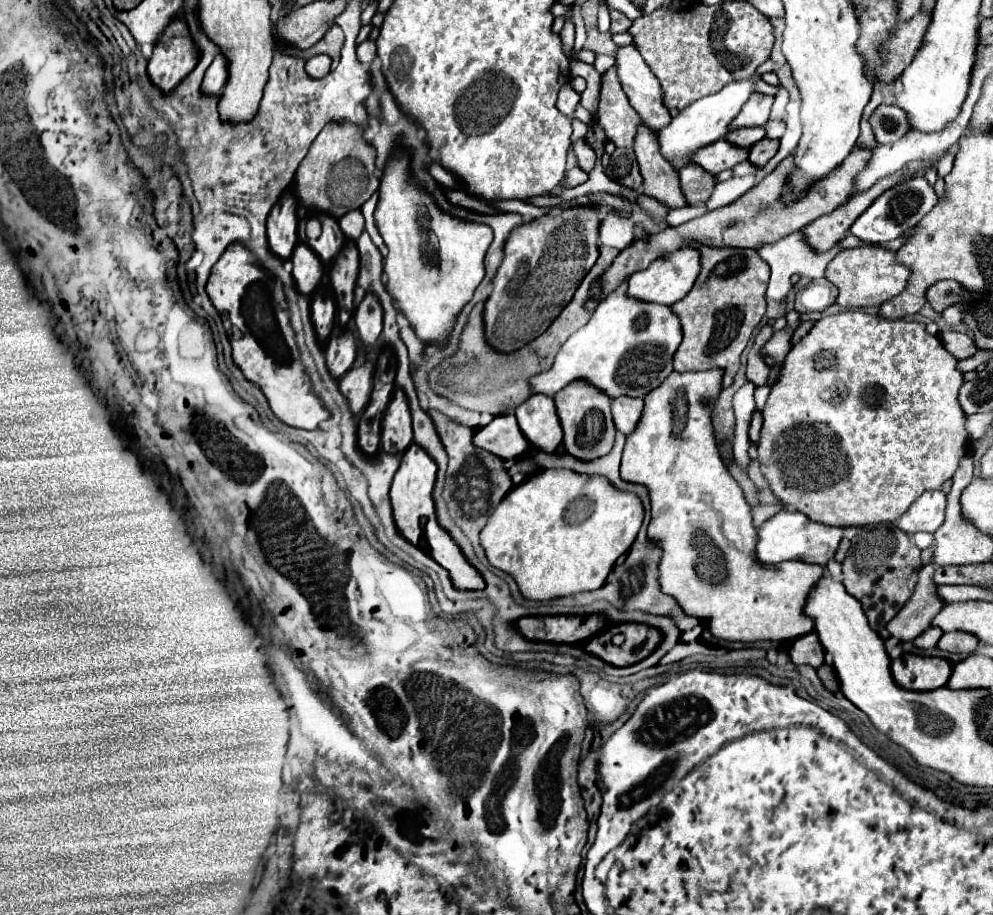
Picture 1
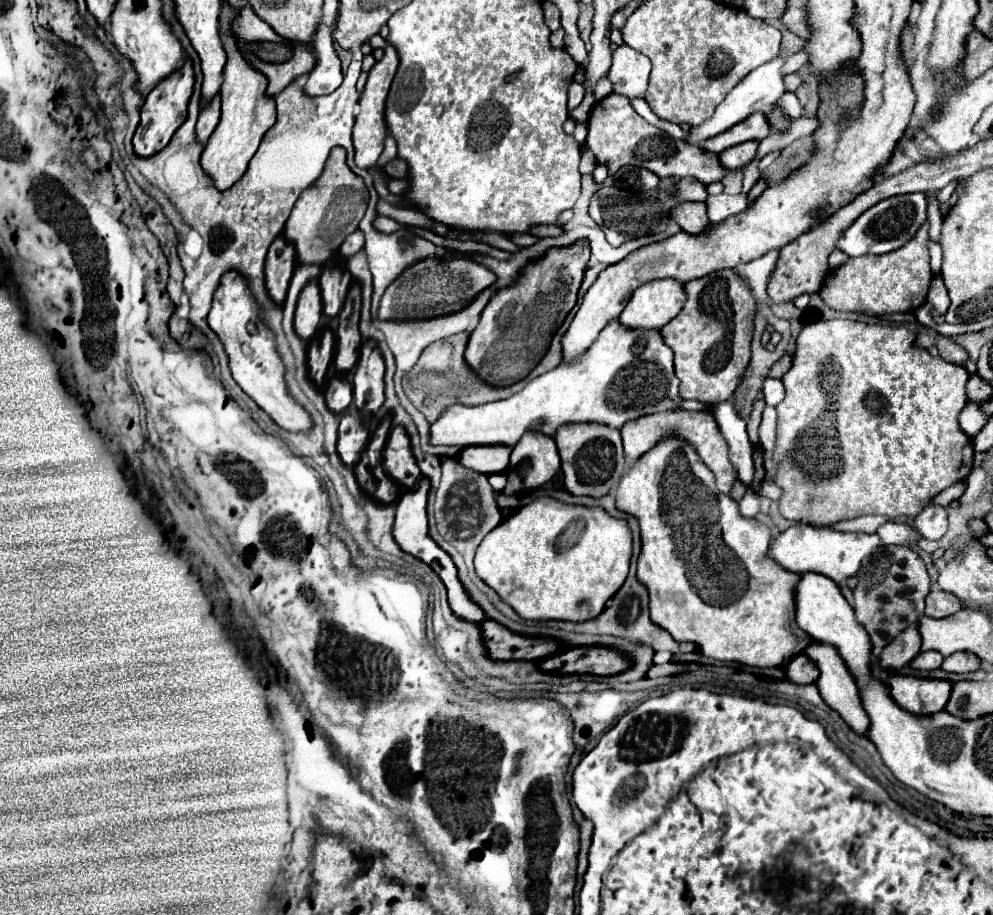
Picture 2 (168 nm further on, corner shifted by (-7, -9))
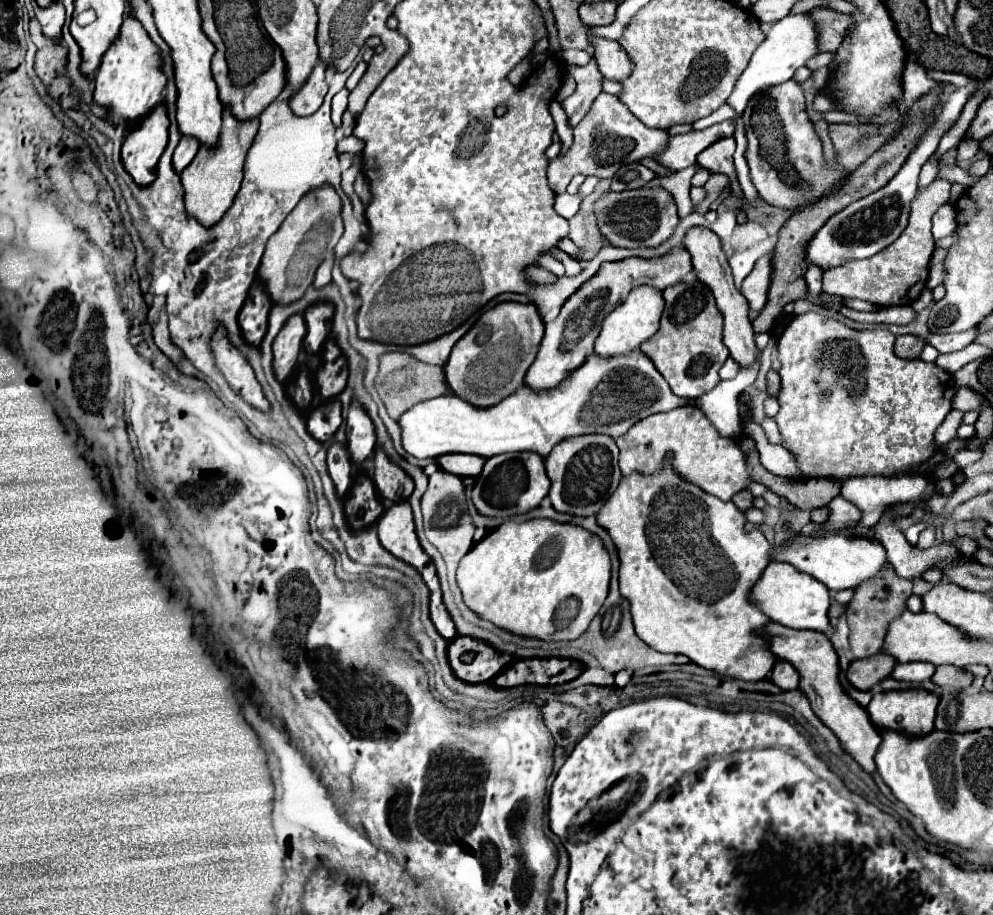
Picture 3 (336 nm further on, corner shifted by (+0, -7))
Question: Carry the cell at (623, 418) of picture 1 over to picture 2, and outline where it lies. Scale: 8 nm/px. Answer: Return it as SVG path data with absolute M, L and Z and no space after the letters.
M706 410L702 412L656 412L656 414L648 414L648 416L640 416L636 420L630 420L624 424L624 428L620 428L622 432L622 442L624 442L624 454L632 460L640 458L644 452L648 452L664 434L676 434L684 440L688 440L700 454L700 458L704 460L704 464L714 472L716 476L716 484L718 490L728 494L732 488L732 482L736 480L736 470L728 460L728 446L726 440L722 438L714 416Z

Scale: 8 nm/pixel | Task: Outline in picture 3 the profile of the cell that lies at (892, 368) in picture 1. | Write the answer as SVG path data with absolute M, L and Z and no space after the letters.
M807 312L801 316L793 316L789 326L785 328L783 336L779 338L779 360L781 360L781 392L779 392L779 414L775 418L779 432L783 436L783 446L795 456L799 462L801 478L833 478L833 480L847 480L853 476L897 476L897 474L909 474L911 468L923 464L927 458L931 458L937 448L933 444L933 434L939 428L939 424L945 420L945 416L951 412L951 400L957 390L953 386L953 376L945 370L941 370L937 364L929 364L923 360L903 360L893 354L893 342L895 336L889 334L889 330L851 330L843 322L837 322L833 318L825 318L817 312Z

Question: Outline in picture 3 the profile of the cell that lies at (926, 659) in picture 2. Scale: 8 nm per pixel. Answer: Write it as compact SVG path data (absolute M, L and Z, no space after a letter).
M911 662L909 666L895 666L889 676L903 682L923 682L923 680L929 680L933 672L935 672L935 666L929 662Z

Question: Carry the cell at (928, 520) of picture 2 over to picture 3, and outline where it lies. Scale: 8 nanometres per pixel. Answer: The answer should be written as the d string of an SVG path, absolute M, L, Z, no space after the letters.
M929 526L929 528L925 528L925 530L919 534L917 548L919 548L919 550L927 550L927 548L931 548L933 544L935 544L935 528Z

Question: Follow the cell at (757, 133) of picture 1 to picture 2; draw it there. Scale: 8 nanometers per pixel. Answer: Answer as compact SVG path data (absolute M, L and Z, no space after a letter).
M752 140L752 142L742 142L742 144L736 144L728 150L724 150L720 154L720 162L724 164L724 168L728 170L740 170L742 166L750 164L754 160L758 152L758 142Z

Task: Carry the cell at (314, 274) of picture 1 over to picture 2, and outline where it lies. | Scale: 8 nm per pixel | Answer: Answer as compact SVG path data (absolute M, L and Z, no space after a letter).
M312 280L304 286L300 298L298 298L298 308L294 316L294 328L300 334L300 338L308 340L320 322L322 316L322 300L320 300L320 288L318 282Z

